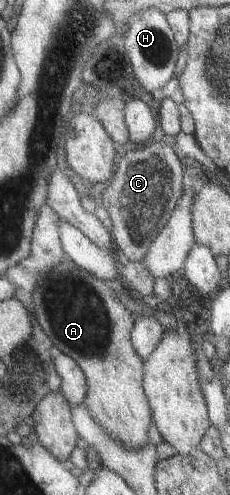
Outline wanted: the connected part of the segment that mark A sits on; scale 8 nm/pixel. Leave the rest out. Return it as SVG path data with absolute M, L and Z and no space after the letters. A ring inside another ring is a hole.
M69 257L49 271L33 293L36 318L55 347L69 355L84 372L87 396L83 404L91 418L114 440L128 449L138 449L149 444L147 431L153 423L152 412L143 384L144 360L134 349L130 339L135 318L118 299L111 283L102 281L85 269L79 268Z

